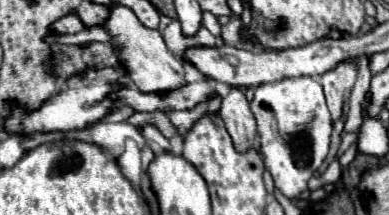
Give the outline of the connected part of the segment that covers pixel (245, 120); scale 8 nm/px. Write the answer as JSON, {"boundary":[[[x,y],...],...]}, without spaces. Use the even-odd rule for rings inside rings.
{"boundary":[[[239,88],[231,90],[231,94],[223,98],[219,116],[225,122],[225,128],[237,152],[247,152],[255,146],[255,140],[257,140],[255,118],[253,118],[253,112],[249,110],[249,102],[245,94]]]}

